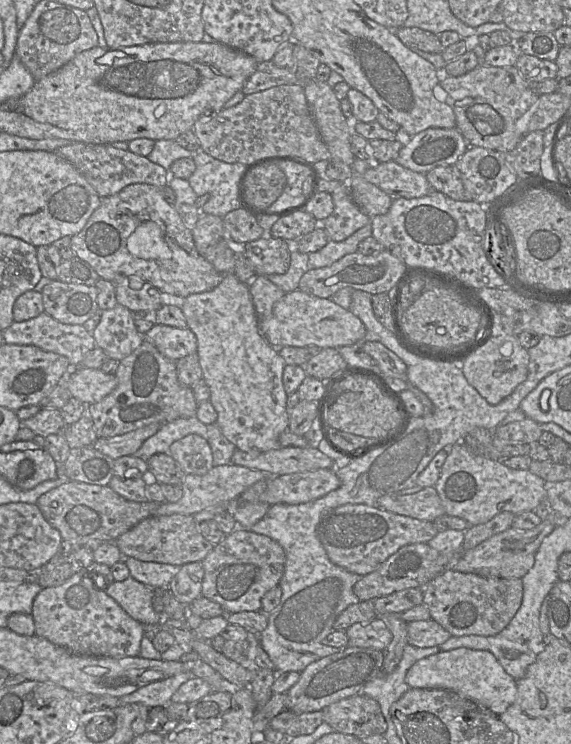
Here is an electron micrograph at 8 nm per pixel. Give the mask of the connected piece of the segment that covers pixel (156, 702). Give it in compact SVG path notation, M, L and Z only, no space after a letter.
M182 672L166 679L152 682L139 688L131 694L118 697L120 703L143 704L149 709L152 707L165 707L171 703L173 694L179 687L188 681L193 675L190 672Z

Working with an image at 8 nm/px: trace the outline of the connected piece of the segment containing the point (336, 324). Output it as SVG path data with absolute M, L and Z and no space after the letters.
M299 289L286 293L276 302L269 316L259 322L259 329L265 340L275 348L318 346L338 349L354 345L366 334L363 322L349 309L331 299L319 298Z

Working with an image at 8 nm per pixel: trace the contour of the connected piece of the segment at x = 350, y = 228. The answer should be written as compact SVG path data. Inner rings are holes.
M343 184L341 189L331 193L334 210L327 218L318 221L331 241L340 242L371 222L354 203L350 189Z

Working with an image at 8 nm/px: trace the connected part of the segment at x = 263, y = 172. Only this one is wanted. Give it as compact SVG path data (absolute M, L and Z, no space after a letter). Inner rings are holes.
M265 163L247 170L241 181L241 193L251 210L265 214L265 210L280 197L285 186L286 175L281 168L275 164Z

